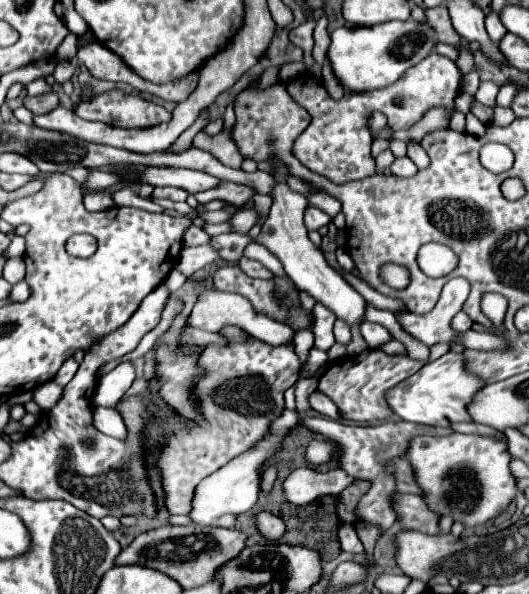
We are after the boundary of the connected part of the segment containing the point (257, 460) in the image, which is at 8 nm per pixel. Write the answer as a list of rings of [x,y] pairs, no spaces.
[[[266,444],[244,456],[238,456],[236,460],[228,462],[226,466],[222,466],[220,470],[204,478],[194,490],[192,508],[188,512],[188,518],[192,520],[192,524],[212,526],[224,514],[238,516],[238,514],[248,512],[256,504],[258,494],[260,494],[260,470],[264,462],[266,462]]]

